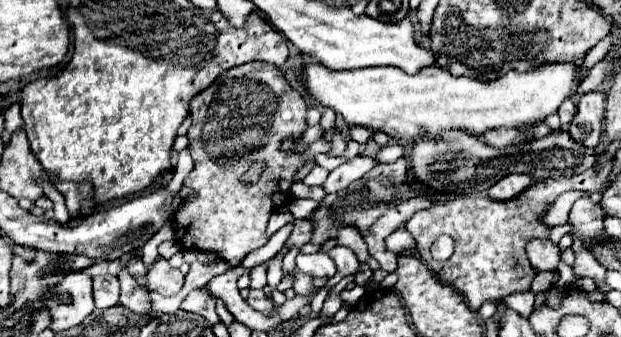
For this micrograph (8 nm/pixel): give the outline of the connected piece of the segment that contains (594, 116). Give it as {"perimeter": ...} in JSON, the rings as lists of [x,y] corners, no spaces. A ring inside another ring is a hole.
{"perimeter":[[[586,93],[578,99],[578,113],[568,125],[568,135],[582,143],[584,147],[596,147],[602,135],[602,119],[604,119],[604,95],[602,93]]]}

